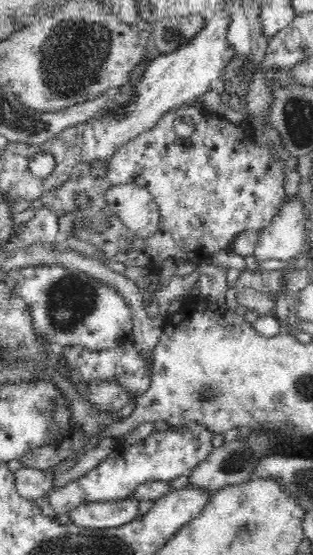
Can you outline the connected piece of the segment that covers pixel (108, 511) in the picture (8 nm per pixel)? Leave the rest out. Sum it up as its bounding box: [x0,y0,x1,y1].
[70,497,141,528]

